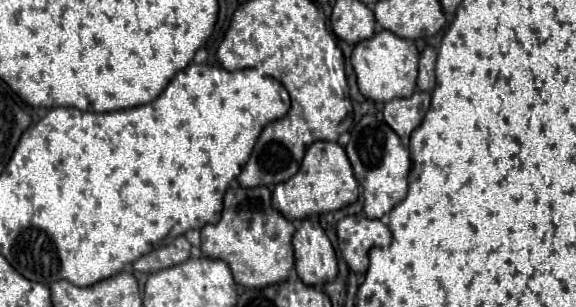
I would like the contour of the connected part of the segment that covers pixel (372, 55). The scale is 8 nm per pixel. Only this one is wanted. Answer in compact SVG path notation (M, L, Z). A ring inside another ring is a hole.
M382 30L372 38L358 42L352 50L352 66L360 92L370 100L390 102L392 98L408 98L416 90L418 50L412 40L398 38L388 30Z

